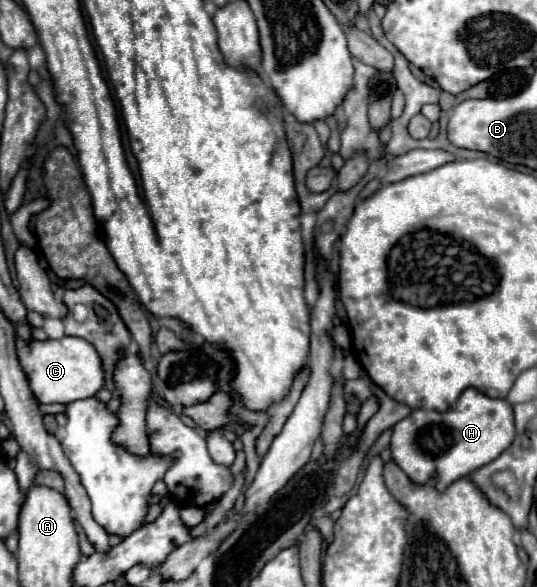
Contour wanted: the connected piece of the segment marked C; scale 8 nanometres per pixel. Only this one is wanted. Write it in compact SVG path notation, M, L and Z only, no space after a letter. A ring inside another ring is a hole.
M62 337L50 341L18 341L18 359L28 377L30 389L40 403L70 403L96 395L104 387L102 359L92 343L80 337Z

